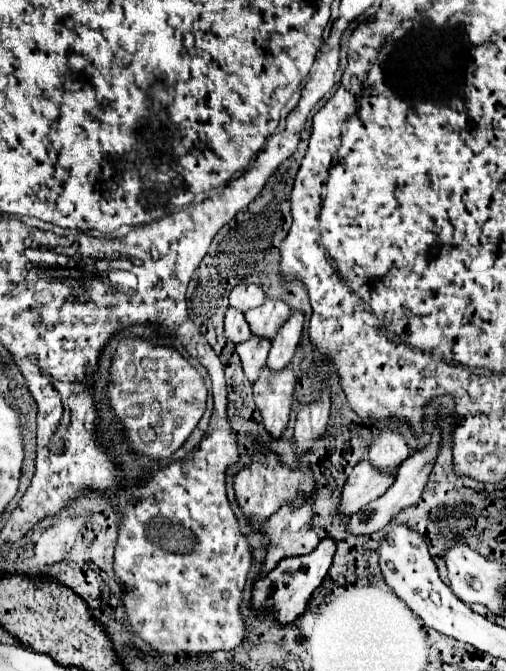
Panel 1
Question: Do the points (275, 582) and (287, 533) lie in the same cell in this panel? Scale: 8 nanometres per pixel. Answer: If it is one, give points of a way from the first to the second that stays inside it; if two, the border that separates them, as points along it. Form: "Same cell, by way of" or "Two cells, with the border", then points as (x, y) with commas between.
Two cells, with the border (265, 573), (274, 570), (284, 558), (308, 554), (308, 552), (316, 548), (321, 540)

